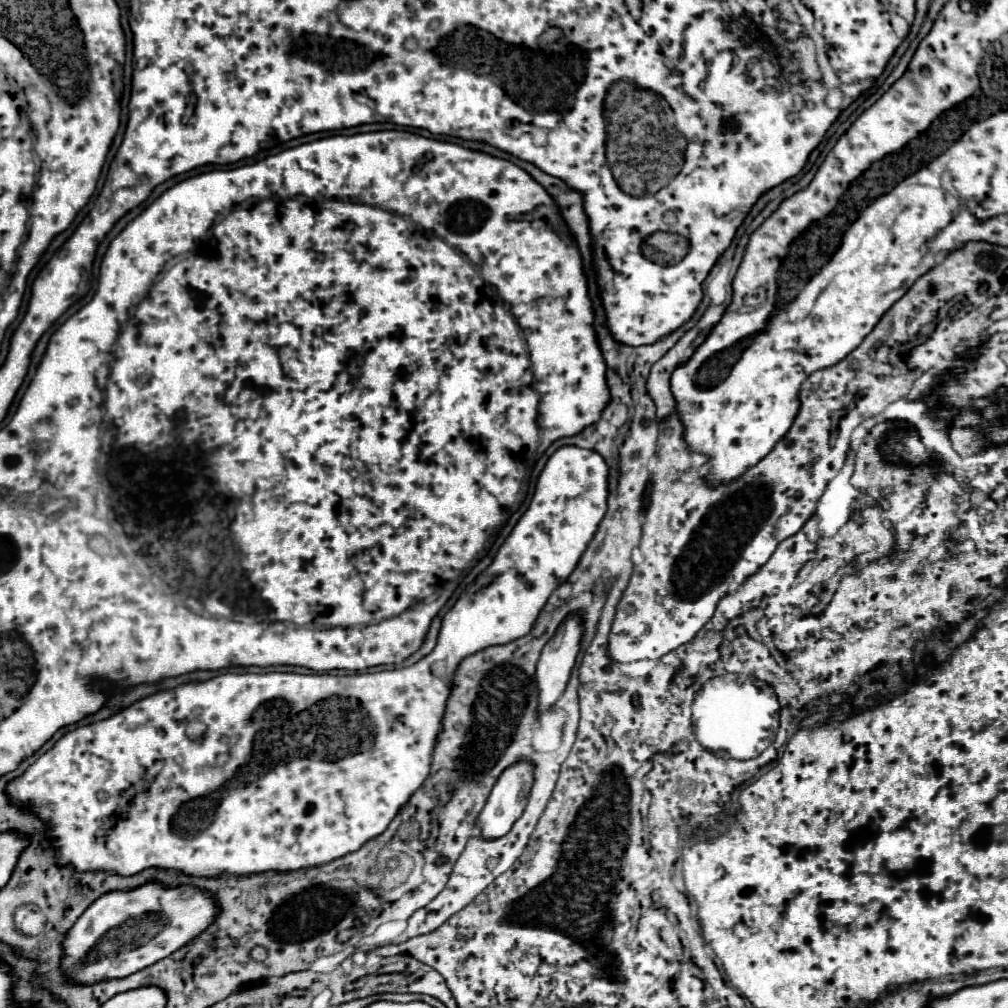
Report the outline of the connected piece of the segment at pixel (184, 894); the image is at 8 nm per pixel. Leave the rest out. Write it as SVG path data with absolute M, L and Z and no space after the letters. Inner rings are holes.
M148 883L132 891L112 891L96 899L70 927L62 941L60 967L64 977L78 985L122 979L198 937L216 915L218 907L212 895L192 885L166 889L160 883Z

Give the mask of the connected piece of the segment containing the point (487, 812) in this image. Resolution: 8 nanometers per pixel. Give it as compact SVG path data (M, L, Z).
M520 761L520 763L514 763L510 765L502 775L500 779L496 781L484 809L480 811L480 815L476 817L476 827L478 827L478 835L484 839L484 841L494 841L498 837L504 837L514 821L520 819L524 807L526 807L526 801L528 801L528 793L530 793L530 787L532 787L532 765L528 761Z

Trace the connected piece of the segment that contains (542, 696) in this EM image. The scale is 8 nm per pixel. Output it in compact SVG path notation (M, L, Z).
M570 615L566 617L566 621L558 627L556 635L546 643L546 647L542 649L542 655L538 659L536 665L536 685L538 685L538 713L542 715L544 711L548 711L564 693L570 671L574 667L578 649L580 649L580 639L582 639L582 623L578 621L578 617Z

